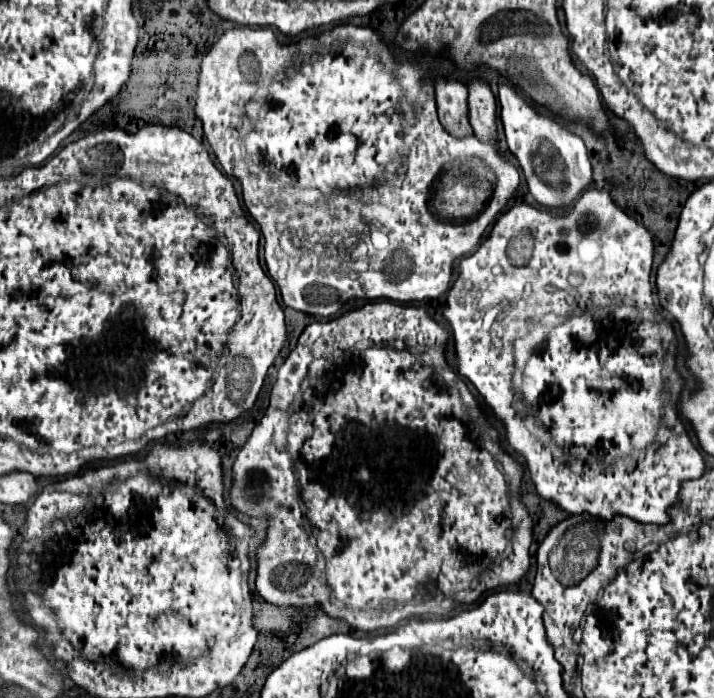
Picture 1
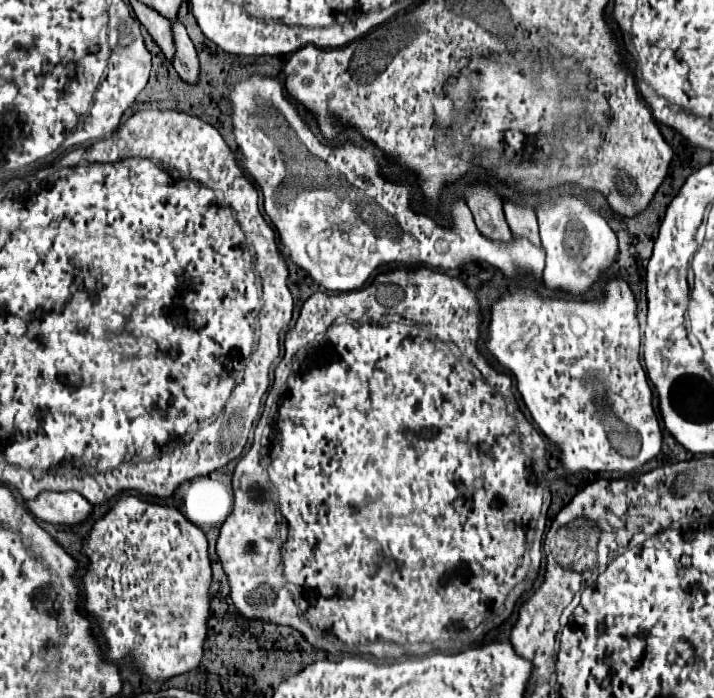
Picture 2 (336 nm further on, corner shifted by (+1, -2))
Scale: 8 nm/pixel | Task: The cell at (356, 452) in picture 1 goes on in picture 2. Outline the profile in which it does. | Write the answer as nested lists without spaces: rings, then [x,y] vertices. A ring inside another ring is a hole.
[[[417,268],[417,270],[395,270],[395,272],[391,272],[391,274],[379,274],[379,276],[377,276],[377,278],[375,278],[375,280],[373,280],[373,282],[371,282],[371,284],[369,284],[369,286],[367,286],[367,288],[363,288],[363,290],[357,290],[357,292],[349,292],[349,294],[323,294],[323,292],[317,292],[317,294],[313,294],[313,296],[311,296],[311,298],[309,298],[309,300],[307,300],[307,302],[305,302],[305,304],[303,304],[303,308],[301,308],[301,314],[299,314],[299,318],[297,318],[297,324],[295,324],[295,328],[293,328],[293,330],[289,330],[289,332],[287,332],[287,338],[285,338],[285,354],[283,354],[283,358],[281,358],[281,362],[279,362],[279,366],[277,366],[277,368],[275,368],[275,384],[273,384],[273,388],[271,388],[271,392],[269,392],[269,398],[277,398],[277,394],[279,394],[279,398],[277,398],[277,402],[273,402],[273,406],[269,406],[269,398],[267,398],[267,402],[265,402],[265,412],[263,412],[263,416],[261,416],[261,422],[259,422],[259,432],[257,432],[257,438],[259,438],[259,436],[261,436],[261,438],[259,438],[259,440],[261,440],[261,444],[263,444],[263,452],[265,452],[265,456],[269,456],[269,468],[267,468],[267,470],[269,470],[269,474],[265,474],[265,466],[261,466],[261,444],[259,444],[259,442],[257,442],[257,444],[253,444],[253,448],[251,448],[251,450],[249,450],[249,452],[247,452],[247,454],[245,454],[245,456],[241,456],[241,460],[239,460],[239,462],[237,462],[237,466],[235,466],[235,472],[233,472],[233,494],[235,494],[235,504],[233,504],[233,512],[231,512],[231,514],[229,514],[229,516],[227,516],[227,520],[225,520],[225,522],[223,522],[223,526],[221,526],[221,536],[219,536],[219,540],[217,540],[217,554],[219,554],[219,558],[221,558],[221,564],[223,564],[223,570],[225,570],[225,572],[227,572],[227,576],[229,576],[229,584],[231,584],[231,598],[233,598],[233,602],[235,602],[235,606],[237,606],[237,610],[239,610],[239,612],[241,612],[241,614],[243,614],[243,616],[245,616],[245,618],[249,618],[249,620],[253,620],[253,618],[257,618],[257,620],[265,620],[265,622],[275,622],[275,624],[289,624],[289,626],[293,626],[293,628],[297,628],[297,630],[299,630],[299,632],[301,632],[301,634],[303,634],[303,636],[305,636],[305,638],[307,638],[307,640],[309,640],[309,642],[311,642],[311,644],[313,644],[313,646],[317,646],[317,648],[323,648],[323,650],[327,650],[327,652],[333,652],[333,654],[335,654],[335,652],[357,652],[357,654],[358,654],[358,655],[366,655],[366,654],[371,654],[371,655],[374,655],[374,657],[376,657],[376,658],[384,658],[384,659],[385,659],[385,656],[388,656],[388,658],[391,658],[391,659],[395,659],[395,658],[398,658],[398,657],[400,657],[400,656],[402,656],[402,655],[409,655],[409,654],[413,654],[413,656],[419,656],[419,654],[427,654],[427,652],[431,652],[431,648],[433,648],[433,650],[451,650],[451,648],[455,648],[455,650],[461,650],[461,648],[463,648],[463,642],[465,642],[465,646],[469,646],[469,644],[473,644],[473,642],[477,642],[477,640],[479,640],[479,630],[481,630],[481,638],[483,638],[483,634],[485,634],[485,632],[487,632],[487,630],[489,630],[489,628],[495,628],[495,626],[499,626],[499,624],[501,624],[501,622],[503,622],[503,620],[505,620],[505,618],[507,618],[507,616],[509,616],[509,614],[511,614],[511,610],[513,610],[513,606],[515,606],[515,600],[517,600],[517,598],[519,598],[519,596],[521,596],[521,594],[523,594],[523,592],[525,592],[525,590],[527,590],[527,588],[529,588],[529,586],[531,586],[531,582],[533,582],[533,578],[535,578],[535,572],[537,572],[537,568],[539,568],[539,560],[541,560],[541,536],[543,536],[543,530],[541,530],[541,528],[539,528],[539,530],[537,530],[537,526],[535,526],[535,522],[537,522],[537,518],[539,518],[539,514],[541,514],[541,506],[543,506],[543,502],[541,502],[541,494],[543,494],[543,490],[545,490],[545,470],[547,470],[547,464],[545,464],[545,462],[546,462],[546,441],[545,441],[545,437],[544,437],[544,435],[541,435],[541,434],[540,434],[540,433],[541,433],[541,432],[537,432],[537,430],[535,430],[535,428],[534,428],[534,426],[531,426],[531,424],[530,424],[530,422],[529,422],[529,421],[528,421],[528,420],[527,420],[527,419],[526,419],[526,418],[525,418],[525,416],[524,416],[524,414],[523,414],[523,413],[522,413],[522,412],[521,412],[521,410],[520,410],[520,408],[519,408],[519,406],[518,406],[518,404],[517,404],[517,400],[516,400],[516,398],[515,398],[515,396],[514,396],[514,393],[513,393],[513,392],[511,392],[511,378],[509,378],[509,376],[507,376],[507,374],[503,374],[503,372],[497,372],[497,370],[495,370],[495,368],[491,368],[491,366],[489,366],[489,362],[485,362],[485,358],[483,358],[483,356],[481,356],[481,354],[479,354],[479,352],[477,352],[477,338],[479,338],[479,320],[481,320],[481,318],[479,318],[479,304],[477,304],[477,298],[475,298],[475,294],[473,294],[473,292],[471,292],[471,290],[469,290],[469,288],[467,288],[467,286],[465,286],[465,284],[463,284],[463,282],[461,282],[461,280],[459,280],[459,278],[453,278],[453,276],[447,276],[447,274],[443,274],[443,272],[435,272],[435,270],[429,270],[429,268]],[[453,330],[461,330],[461,334],[465,334],[465,338],[461,338],[461,350],[465,350],[465,354],[463,354],[463,352],[461,352],[461,350],[459,350],[459,348],[457,348],[457,346],[455,346],[455,344],[453,344],[453,338],[457,338],[457,334],[453,334]],[[439,338],[441,338],[441,340],[439,340]],[[465,356],[467,356],[467,358],[469,358],[469,360],[467,360],[467,358],[465,358]],[[471,362],[473,362],[473,364],[471,364]],[[291,364],[293,364],[293,366],[291,366]],[[289,366],[291,366],[291,372],[289,372]],[[473,366],[475,366],[475,368],[477,368],[477,370],[479,370],[479,374],[481,374],[481,378],[475,378],[475,392],[479,392],[479,394],[477,394],[477,398],[461,398],[461,394],[465,394],[465,386],[469,386],[469,382],[473,382],[473,374],[469,374],[469,370],[473,370]],[[287,376],[289,376],[289,378],[287,378]],[[285,378],[287,378],[287,382],[285,382]],[[281,386],[283,386],[283,388],[281,388]],[[369,418],[371,418],[371,420],[369,420]],[[373,418],[379,418],[379,420],[373,420]],[[357,424],[359,424],[359,426],[357,426]],[[543,438],[544,438],[544,442],[543,442]],[[269,478],[271,478],[271,482],[273,482],[273,484],[275,484],[275,486],[277,486],[277,490],[279,490],[279,509],[280,509],[280,510],[279,510],[279,511],[280,511],[280,514],[279,514],[279,515],[277,515],[277,514],[278,514],[278,512],[277,512],[277,498],[273,498],[273,490],[269,490]],[[521,478],[525,478],[525,510],[521,510]],[[282,510],[283,510],[283,511],[282,511]],[[277,518],[278,518],[278,519],[277,519]],[[531,522],[533,522],[533,526],[535,526],[535,534],[533,534],[533,540],[529,540],[529,524],[531,524]],[[284,524],[285,524],[285,526],[286,526],[286,527],[287,527],[287,534],[286,534],[286,533],[284,533],[284,534],[280,534],[280,530],[279,530],[279,529],[280,529],[280,527],[282,527],[282,525],[283,525],[283,526],[284,526]],[[277,526],[278,526],[278,531],[277,531]],[[277,533],[278,533],[278,536],[279,536],[279,537],[280,537],[280,539],[281,539],[281,542],[277,542]],[[283,535],[284,535],[284,536],[285,536],[285,535],[287,535],[287,538],[283,538]],[[284,541],[285,541],[285,542],[284,542]],[[423,542],[427,542],[427,544],[429,544],[429,548],[431,548],[431,550],[421,550],[421,544],[423,544]],[[529,542],[531,542],[531,544],[529,544]],[[445,546],[447,546],[447,556],[445,556]],[[527,550],[529,550],[529,556],[527,556]],[[421,552],[433,552],[433,554],[423,554],[423,556],[421,556]],[[435,552],[437,552],[437,554],[435,554]],[[439,552],[443,552],[443,554],[439,554]],[[371,558],[373,558],[373,560],[371,560]],[[377,558],[379,558],[379,560],[377,560]],[[281,559],[282,559],[282,562],[283,562],[283,564],[285,564],[285,572],[283,572],[283,574],[281,574],[281,570],[253,570],[253,566],[277,566],[277,562],[281,562]],[[529,560],[531,560],[531,562],[529,562]],[[527,570],[529,570],[529,578],[525,578],[525,576],[527,576]],[[283,575],[284,575],[284,576],[283,576]],[[285,578],[287,578],[287,582],[285,582]],[[523,580],[525,580],[525,582],[523,582]],[[519,582],[521,582],[521,586],[517,586],[517,584],[519,584]],[[513,586],[515,586],[515,588],[513,588]],[[511,588],[513,588],[513,590],[511,590]],[[509,590],[511,590],[511,592],[509,592]],[[507,594],[509,594],[509,598],[507,598]],[[291,597],[292,597],[292,598],[291,598]],[[293,601],[294,601],[294,602],[293,602]],[[503,604],[505,604],[505,606],[503,606]],[[501,606],[503,606],[503,608],[501,608]],[[297,607],[298,607],[298,608],[299,608],[299,610],[297,610]],[[299,613],[300,613],[300,618],[299,618]],[[493,618],[495,618],[495,620],[493,620]],[[483,622],[485,622],[485,624],[483,624]],[[325,624],[327,624],[327,630],[325,630]],[[479,626],[481,626],[481,628],[479,628]],[[323,630],[325,630],[325,632],[323,632]],[[367,644],[370,644],[370,645],[371,645],[371,646],[370,646],[370,650],[367,650],[367,648],[366,648],[366,646],[367,646]]]

